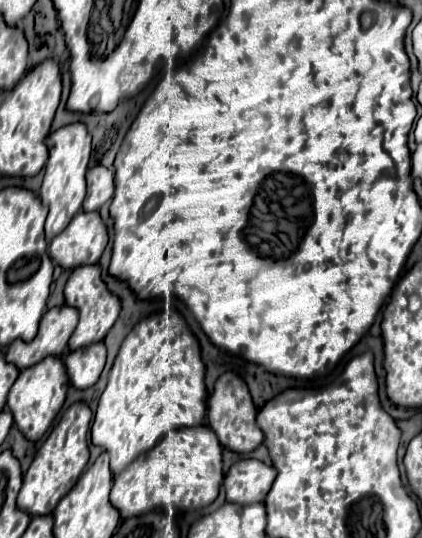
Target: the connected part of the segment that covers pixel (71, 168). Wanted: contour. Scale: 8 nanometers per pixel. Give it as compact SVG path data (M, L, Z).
M76 122L76 124L66 124L60 130L52 132L46 138L46 144L50 150L50 158L44 168L40 200L48 208L48 216L44 222L44 234L46 234L46 240L52 240L56 234L60 234L68 226L72 216L82 210L82 200L86 196L84 174L86 174L88 160L92 154L92 138L86 126Z

